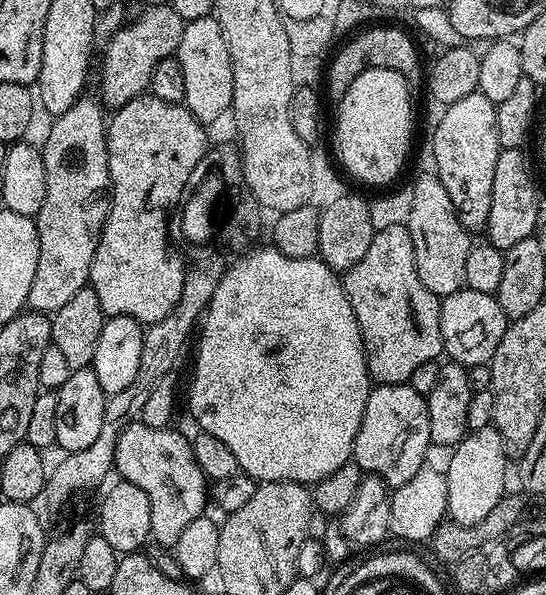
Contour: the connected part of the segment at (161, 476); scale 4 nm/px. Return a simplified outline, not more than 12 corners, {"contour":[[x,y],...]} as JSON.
{"contour":[[134,420],[113,457],[147,492],[149,533],[172,548],[202,517],[207,479],[193,443]]}

